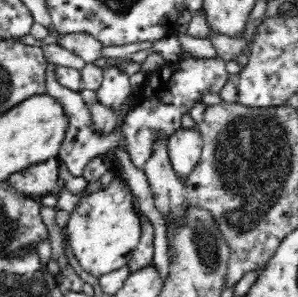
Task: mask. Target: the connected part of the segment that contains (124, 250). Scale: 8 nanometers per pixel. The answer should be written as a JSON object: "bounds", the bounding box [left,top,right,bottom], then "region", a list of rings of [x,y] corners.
{"bounds":[68,171,142,278],"region":[[[118,171],[106,189],[79,199],[68,219],[68,239],[79,265],[99,278],[128,264],[142,235],[142,218],[130,186]]]}

